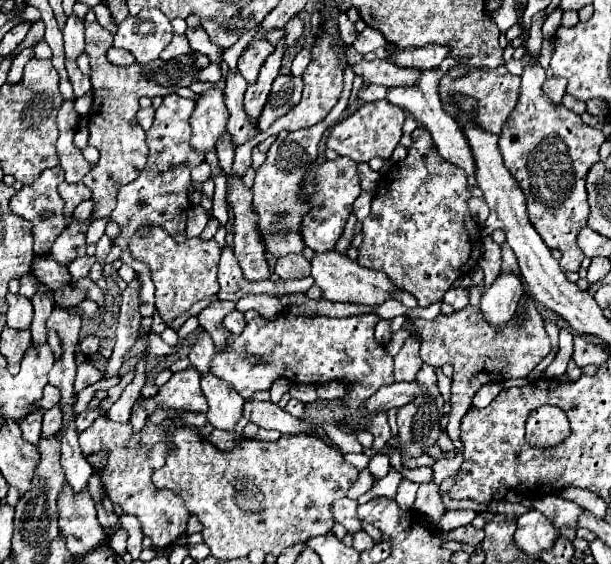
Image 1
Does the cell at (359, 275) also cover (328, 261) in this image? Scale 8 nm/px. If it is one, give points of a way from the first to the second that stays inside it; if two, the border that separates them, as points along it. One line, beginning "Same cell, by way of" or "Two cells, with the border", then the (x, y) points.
Same cell, by way of (343, 267)

